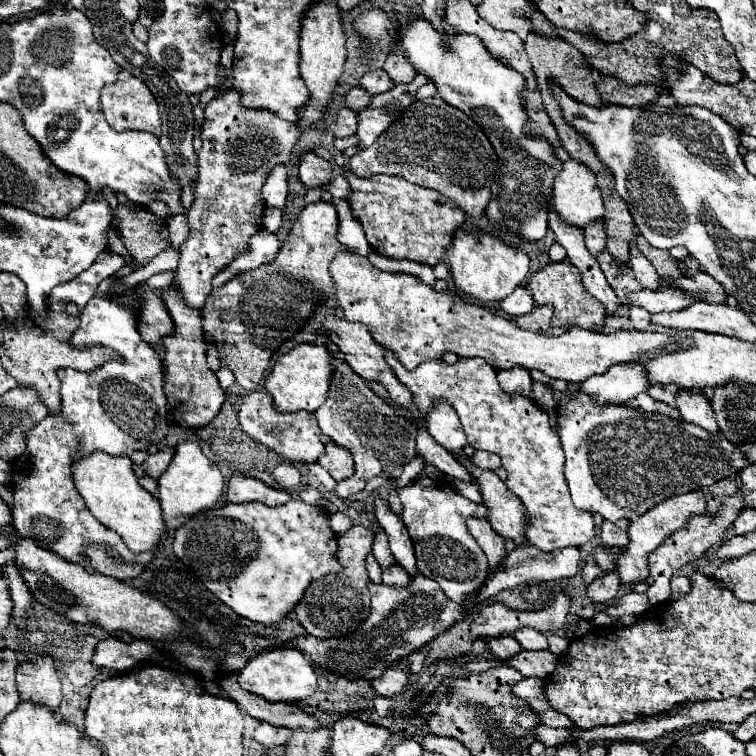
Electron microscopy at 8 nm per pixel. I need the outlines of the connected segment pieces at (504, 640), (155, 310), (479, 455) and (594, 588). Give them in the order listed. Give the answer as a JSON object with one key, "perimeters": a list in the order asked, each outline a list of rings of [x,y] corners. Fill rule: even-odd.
{"perimeters":[[[[496,637],[496,641],[488,641],[488,643],[490,643],[492,653],[494,653],[498,659],[516,657],[516,655],[522,651],[520,643],[518,643],[514,637]]],[[[144,293],[142,297],[142,315],[140,315],[140,335],[146,343],[160,343],[164,337],[172,335],[174,321],[168,315],[168,309],[160,293]]],[[[476,451],[472,457],[470,457],[470,463],[474,467],[480,467],[480,469],[498,469],[500,467],[500,457],[496,453],[488,453],[488,451]]],[[[616,571],[592,581],[592,585],[588,585],[586,591],[592,603],[608,603],[616,599],[616,595],[620,593],[620,581],[616,581]]]]}

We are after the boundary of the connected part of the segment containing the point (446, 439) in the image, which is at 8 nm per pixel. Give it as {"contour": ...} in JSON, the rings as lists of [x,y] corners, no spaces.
{"contour":[[[438,403],[426,421],[428,433],[434,437],[438,445],[442,445],[448,453],[462,453],[466,445],[466,435],[462,431],[460,419],[448,403]]]}

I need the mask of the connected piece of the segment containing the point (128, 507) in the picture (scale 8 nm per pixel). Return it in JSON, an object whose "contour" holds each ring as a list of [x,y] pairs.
{"contour":[[[94,451],[92,455],[74,463],[72,477],[74,477],[76,489],[80,491],[92,515],[104,527],[118,533],[132,553],[144,553],[144,551],[156,553],[158,551],[162,535],[166,533],[162,509],[158,505],[158,499],[138,483],[132,471],[130,457],[126,455],[112,457],[108,453]]]}

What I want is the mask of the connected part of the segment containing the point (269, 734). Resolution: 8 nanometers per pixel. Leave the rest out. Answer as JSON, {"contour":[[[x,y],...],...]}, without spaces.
{"contour":[[[260,723],[260,727],[254,731],[254,739],[264,745],[266,749],[270,747],[276,747],[276,745],[284,745],[288,741],[288,737],[292,735],[290,729],[284,729],[284,727],[272,727],[270,723]]]}

